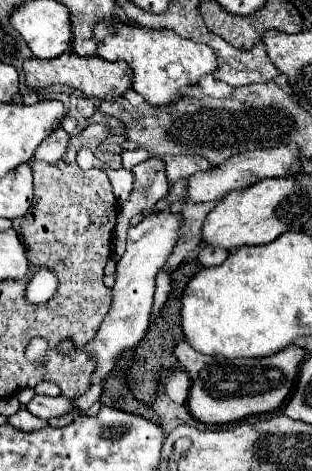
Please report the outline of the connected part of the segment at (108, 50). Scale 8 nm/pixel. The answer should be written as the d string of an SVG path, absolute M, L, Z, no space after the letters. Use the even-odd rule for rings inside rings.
M99 20L93 28L97 40L97 54L105 60L127 60L133 68L133 90L139 92L149 104L165 106L173 104L181 96L183 86L197 84L201 76L215 72L217 58L205 44L185 40L171 30L149 30L137 24L125 24L117 20Z

